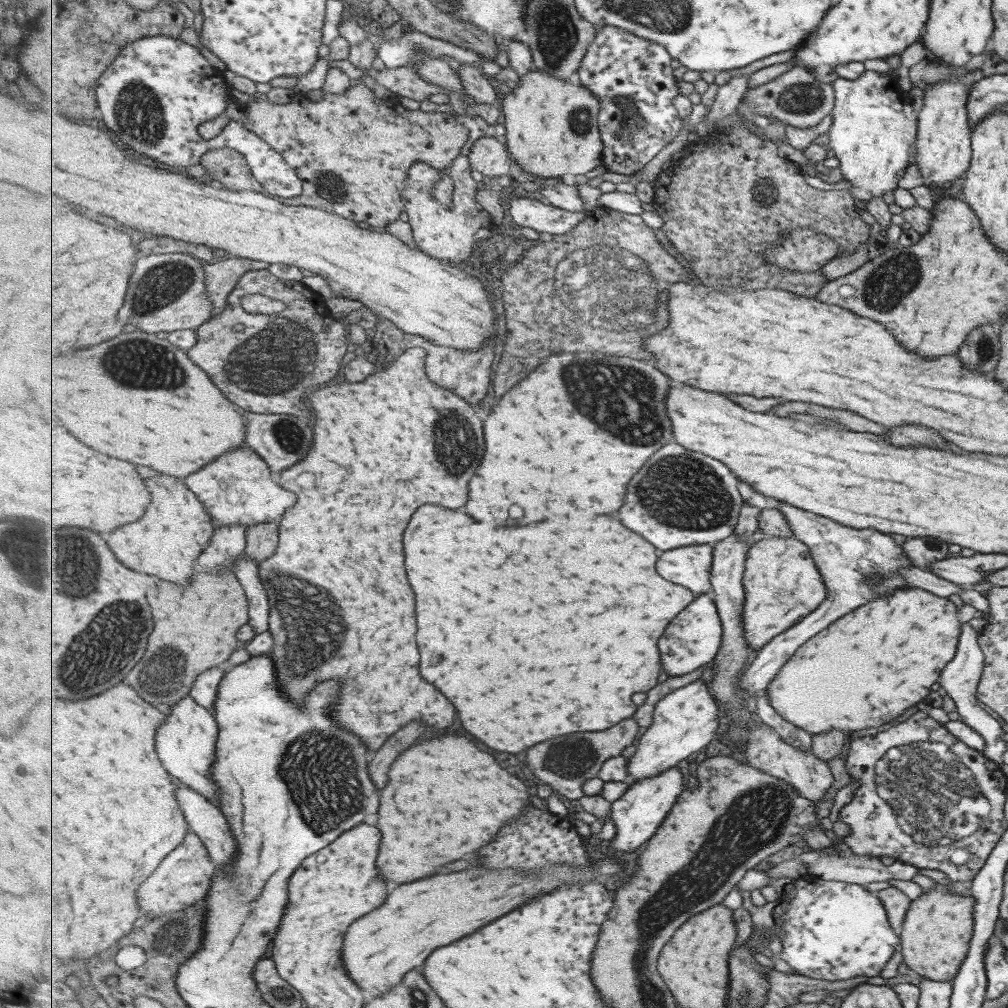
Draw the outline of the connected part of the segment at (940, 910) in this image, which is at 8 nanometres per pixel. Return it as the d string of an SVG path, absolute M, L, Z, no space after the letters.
M938 884L923 892L919 899L913 900L909 904L898 935L901 940L899 948L903 964L920 977L951 982L968 951L972 936L973 904L971 896L951 895L948 886Z

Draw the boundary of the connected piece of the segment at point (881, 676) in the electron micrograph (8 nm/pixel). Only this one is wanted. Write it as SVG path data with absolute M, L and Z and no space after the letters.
M905 586L905 588L897 588L895 592L889 592L887 596L873 596L873 600L869 604L863 604L857 612L849 612L849 616L843 616L841 620L837 620L837 624L829 624L829 628L825 632L817 632L817 636L813 636L813 640L809 640L809 644L805 644L805 648L797 651L795 655L789 659L789 662L781 668L777 678L769 684L769 688L765 692L771 700L771 706L791 724L807 730L810 736L813 734L821 734L821 732L831 732L833 730L843 730L846 734L851 732L867 731L893 718L897 718L902 712L905 712L909 706L913 706L921 702L929 694L933 687L936 687L935 680L938 680L939 670L953 658L957 646L958 636L960 633L960 623L957 621L958 603L955 599L939 598L931 592L915 588L913 586Z

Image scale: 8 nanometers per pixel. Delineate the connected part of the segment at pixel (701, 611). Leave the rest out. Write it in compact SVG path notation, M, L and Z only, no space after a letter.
M707 594L698 595L677 620L673 620L673 628L665 632L665 640L661 640L661 654L665 662L667 676L687 676L703 664L709 664L719 655L724 642L724 625L718 611L716 601Z

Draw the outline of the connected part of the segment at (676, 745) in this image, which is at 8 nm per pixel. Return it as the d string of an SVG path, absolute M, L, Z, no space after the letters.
M705 680L691 681L657 703L653 724L641 736L635 753L629 758L628 784L637 782L637 779L655 777L663 771L668 771L695 752L704 750L707 744L715 740L721 720L719 720L719 706L715 698L711 697L709 687Z

